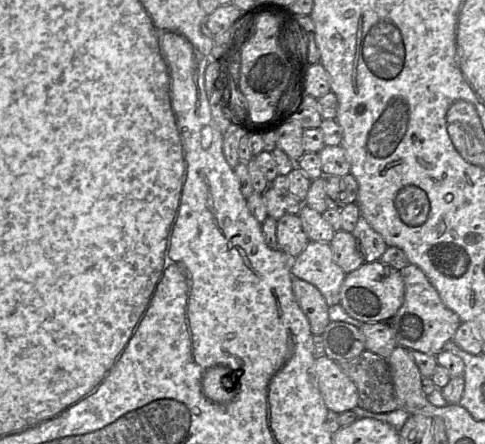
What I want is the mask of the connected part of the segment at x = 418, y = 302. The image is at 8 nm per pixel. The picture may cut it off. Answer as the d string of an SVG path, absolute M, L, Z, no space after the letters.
M409 264L399 271L405 285L404 302L392 318L378 322L389 323L397 346L428 355L437 355L444 349L445 344L453 339L461 320L443 303L438 291L419 267Z

